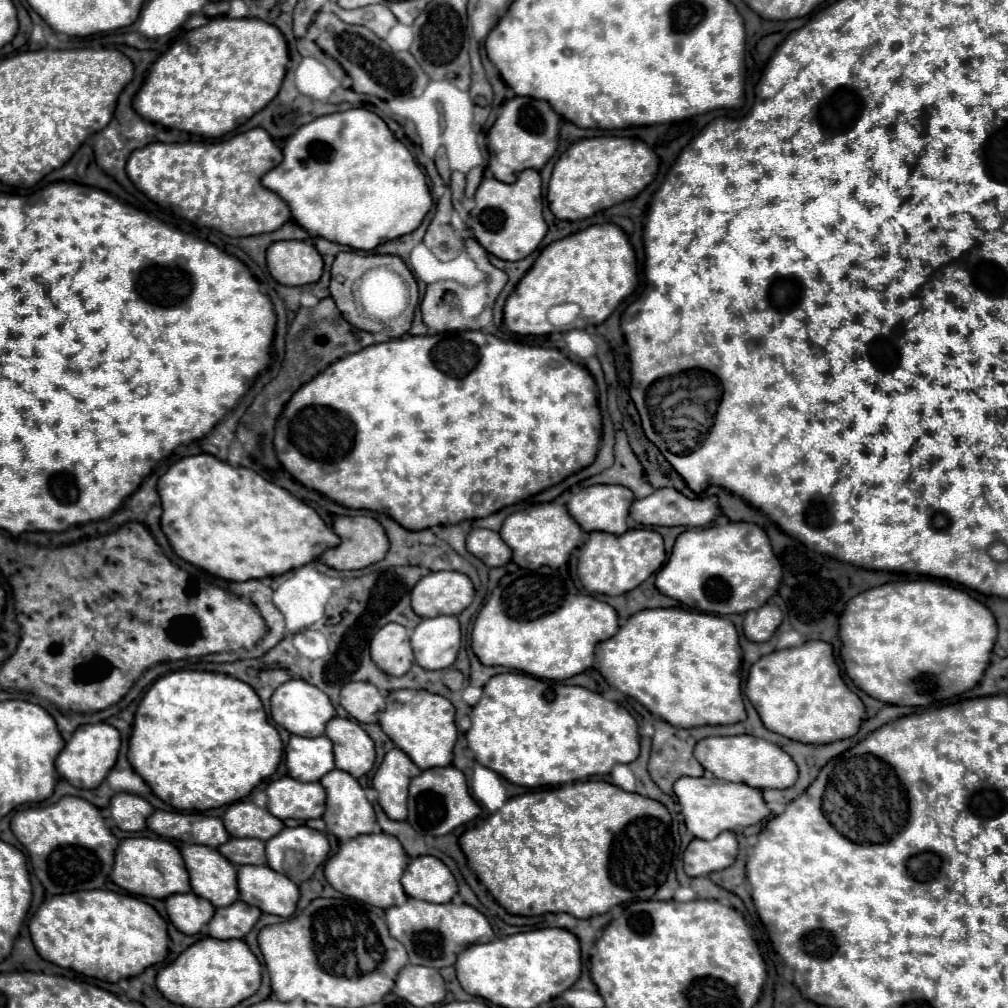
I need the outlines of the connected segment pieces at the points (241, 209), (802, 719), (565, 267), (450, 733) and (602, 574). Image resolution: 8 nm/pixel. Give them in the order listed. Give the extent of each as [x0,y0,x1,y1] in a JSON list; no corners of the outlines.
[[126,128,290,236],[744,640,866,744],[504,224,636,336],[380,690,456,768],[578,530,666,596]]

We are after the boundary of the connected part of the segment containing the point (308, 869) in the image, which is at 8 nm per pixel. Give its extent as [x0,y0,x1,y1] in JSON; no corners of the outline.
[266,826,328,882]

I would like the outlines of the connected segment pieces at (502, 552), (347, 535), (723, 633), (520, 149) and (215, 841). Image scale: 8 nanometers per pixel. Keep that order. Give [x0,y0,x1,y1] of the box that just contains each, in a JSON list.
[[466,528,512,568],[320,516,388,570],[593,608,746,728],[488,96,560,184],[148,810,228,848]]

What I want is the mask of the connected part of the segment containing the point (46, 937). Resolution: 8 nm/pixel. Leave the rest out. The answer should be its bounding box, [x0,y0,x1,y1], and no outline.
[28,890,168,982]

